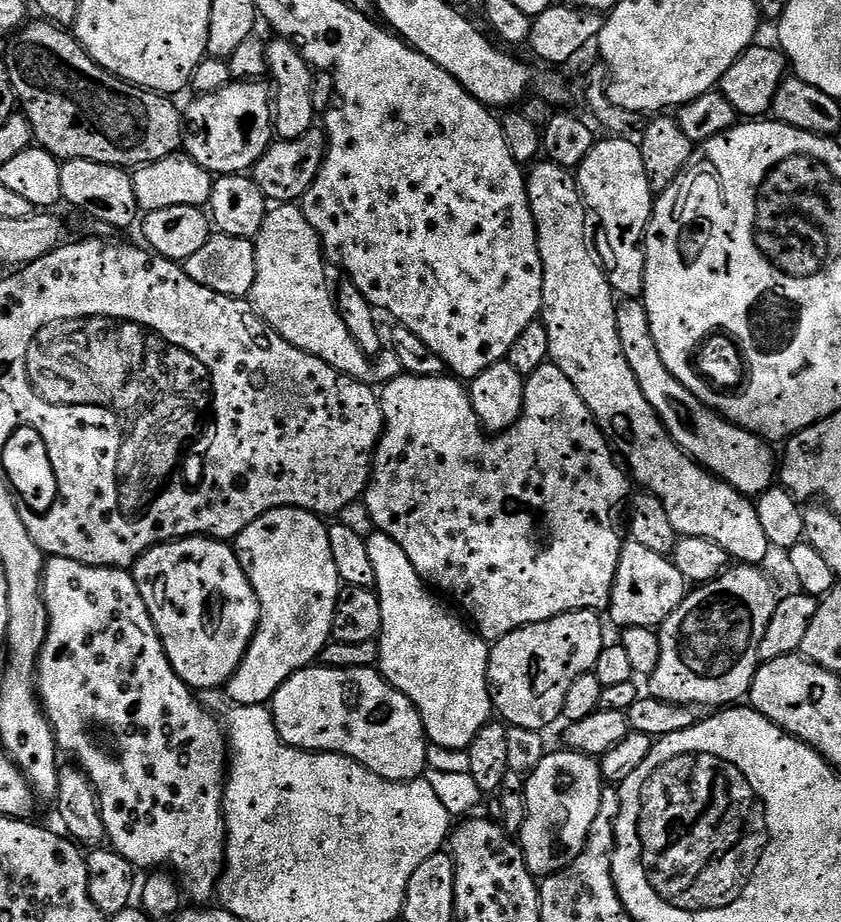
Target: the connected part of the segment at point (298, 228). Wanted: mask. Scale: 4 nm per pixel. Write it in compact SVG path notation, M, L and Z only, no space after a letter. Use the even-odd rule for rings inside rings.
M280 202L275 206L269 207L268 216L262 222L262 230L254 237L254 243L256 245L256 277L254 278L254 286L250 293L250 303L252 305L252 311L255 312L264 323L269 324L286 342L290 342L290 346L294 346L298 350L302 350L306 354L310 354L314 358L326 362L326 366L338 370L343 376L349 376L351 380L360 380L364 384L383 386L396 376L401 375L398 354L394 354L391 350L384 350L381 351L379 356L373 359L373 357L367 356L365 352L361 350L358 346L358 342L350 335L350 330L346 330L346 322L342 322L342 318L336 309L333 289L331 287L328 289L328 276L324 273L324 268L326 269L324 249L320 246L320 239L314 230L314 226L310 226L310 222L304 217L303 207L297 206L292 202Z

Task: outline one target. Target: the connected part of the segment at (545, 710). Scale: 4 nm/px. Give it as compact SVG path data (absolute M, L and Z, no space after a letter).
M595 611L567 612L546 622L523 624L491 645L488 654L488 686L495 711L505 725L544 732L556 719L559 721L563 717L566 690L570 690L574 678L595 669L598 654L602 654L606 646L604 628L596 616L599 615Z

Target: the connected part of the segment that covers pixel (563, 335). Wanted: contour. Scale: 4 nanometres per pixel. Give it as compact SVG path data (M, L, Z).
M533 163L527 169L526 183L530 210L536 223L538 250L544 263L542 322L546 326L546 334L550 334L549 361L556 364L558 370L562 370L562 374L570 378L570 382L574 382L574 390L582 394L582 402L586 402L586 406L591 410L596 425L608 437L613 449L621 457L624 455L628 459L627 467L630 469L631 479L635 483L637 480L641 489L662 498L662 506L666 506L666 514L670 514L670 523L681 537L701 536L713 540L728 551L733 561L744 566L763 565L763 560L767 558L768 552L770 553L770 545L762 530L762 522L758 522L755 503L731 488L726 481L712 475L672 441L654 406L646 402L646 394L642 394L638 378L634 378L634 370L630 370L630 362L626 362L626 354L622 354L622 342L618 342L616 325L618 300L606 278L601 261L594 255L593 249L592 252L588 249L588 232L584 229L586 205L580 195L580 185L576 183L575 175L557 164L540 163Z

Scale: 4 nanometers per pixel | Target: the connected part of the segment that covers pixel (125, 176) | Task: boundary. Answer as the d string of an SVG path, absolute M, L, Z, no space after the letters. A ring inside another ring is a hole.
M65 160L61 163L62 200L66 205L85 212L92 220L108 228L128 228L135 222L140 207L134 198L134 182L125 169L112 164L90 162L89 160Z

